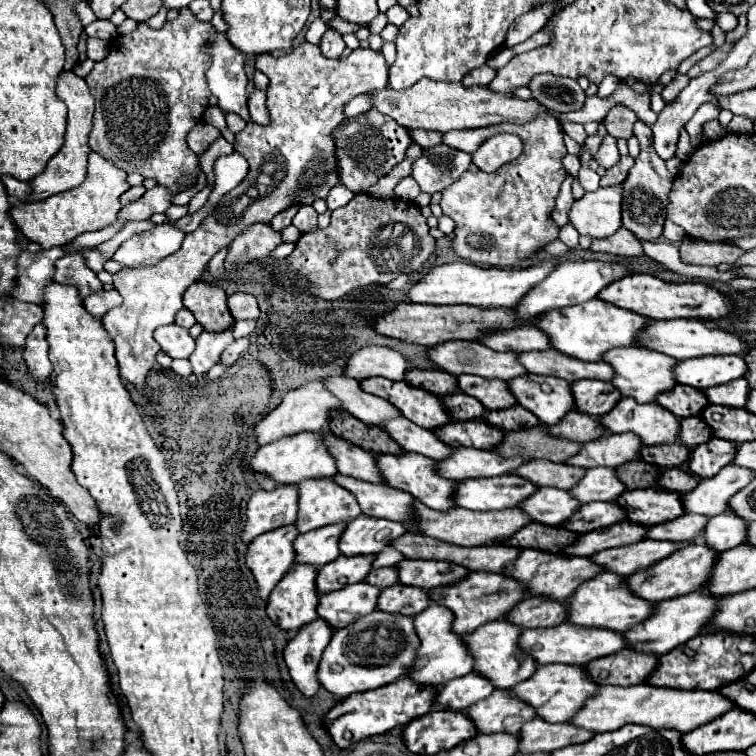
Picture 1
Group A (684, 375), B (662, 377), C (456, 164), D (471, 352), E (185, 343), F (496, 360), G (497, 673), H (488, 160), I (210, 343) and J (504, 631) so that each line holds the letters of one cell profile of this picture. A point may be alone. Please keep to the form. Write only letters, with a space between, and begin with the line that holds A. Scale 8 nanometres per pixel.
A
B
C
D F
E
G J
H
I

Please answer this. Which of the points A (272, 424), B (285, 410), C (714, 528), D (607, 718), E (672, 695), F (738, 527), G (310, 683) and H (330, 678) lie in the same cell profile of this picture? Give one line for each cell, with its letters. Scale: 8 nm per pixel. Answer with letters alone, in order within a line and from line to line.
A B
C F
D E
G
H

